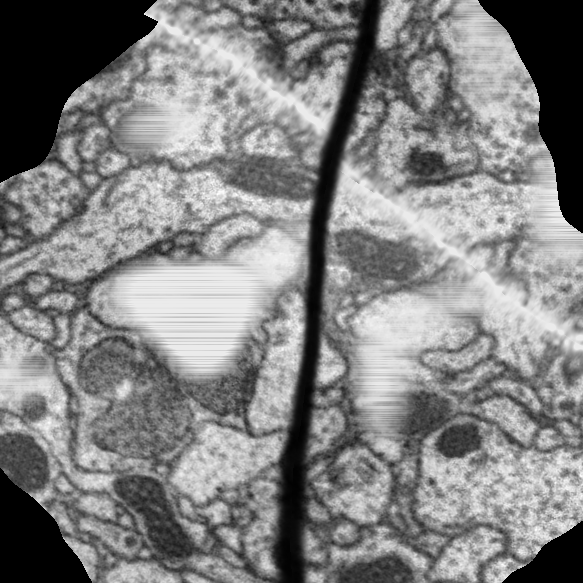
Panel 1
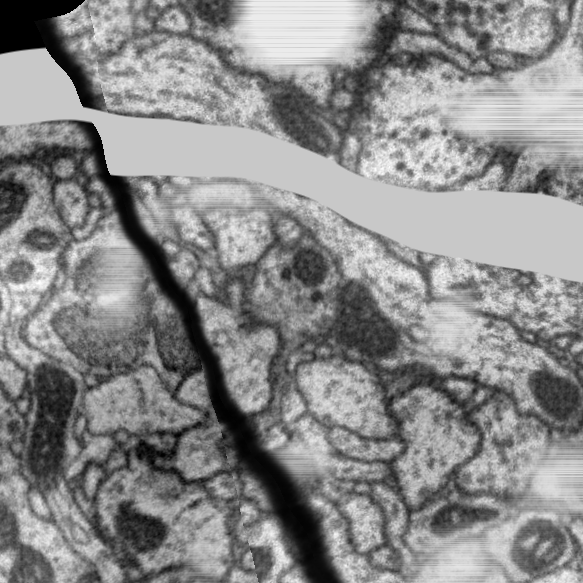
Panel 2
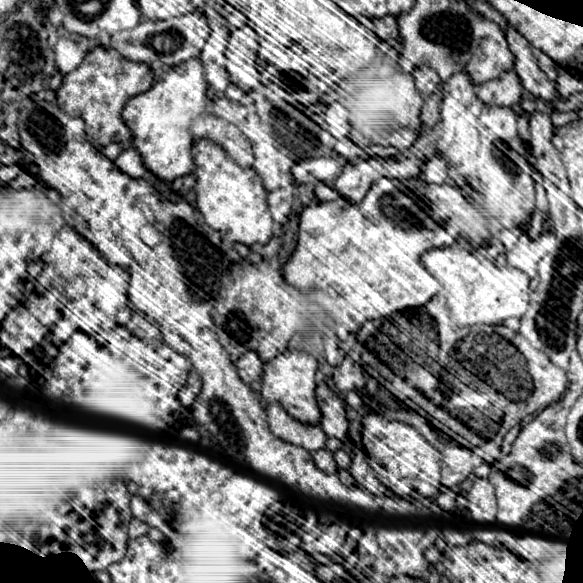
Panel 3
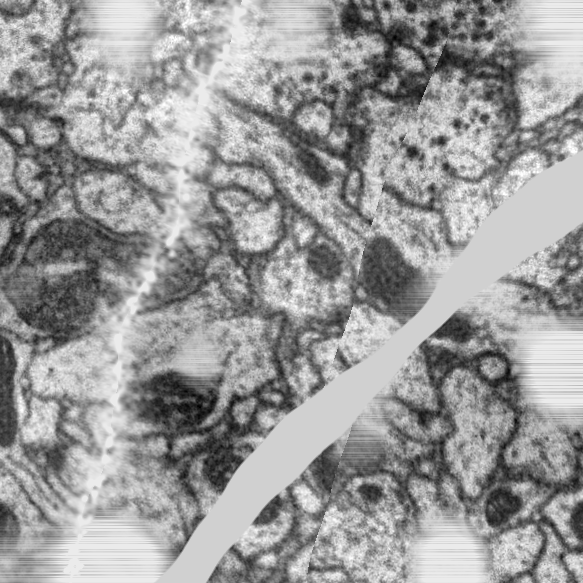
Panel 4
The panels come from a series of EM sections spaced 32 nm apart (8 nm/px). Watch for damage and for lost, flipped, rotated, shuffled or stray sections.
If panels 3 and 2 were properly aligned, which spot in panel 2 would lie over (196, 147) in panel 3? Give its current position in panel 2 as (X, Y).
(391, 428)

